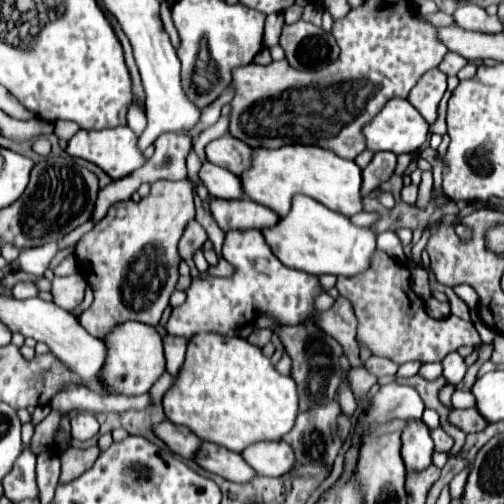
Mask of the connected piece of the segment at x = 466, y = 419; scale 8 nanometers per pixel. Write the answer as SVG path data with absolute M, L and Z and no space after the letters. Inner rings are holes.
M452 409L448 415L448 423L456 425L464 433L478 433L488 425L476 409Z

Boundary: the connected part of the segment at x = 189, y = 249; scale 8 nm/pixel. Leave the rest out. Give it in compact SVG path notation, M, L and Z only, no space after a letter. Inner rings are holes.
M190 221L190 225L186 227L182 239L180 239L180 255L186 261L192 261L194 253L200 251L204 247L204 243L208 241L206 231L200 227L198 221Z

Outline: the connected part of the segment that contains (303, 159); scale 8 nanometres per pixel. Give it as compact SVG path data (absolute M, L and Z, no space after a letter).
M284 145L280 149L266 149L256 147L254 163L246 175L240 175L244 195L252 201L270 207L280 217L284 217L290 209L290 201L296 193L304 193L328 209L342 213L346 217L356 215L362 211L362 197L360 197L360 183L362 183L362 169L348 159L338 157L334 151L318 147L318 145Z

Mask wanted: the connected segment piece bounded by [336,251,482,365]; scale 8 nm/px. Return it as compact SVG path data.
M384 251L374 253L374 259L370 259L370 267L366 271L354 277L338 277L336 289L354 307L358 319L358 343L372 351L372 355L386 357L398 365L406 361L442 361L448 353L458 351L464 345L478 347L482 343L470 321L454 315L440 321L428 317L424 301L410 289L410 269L394 261Z

